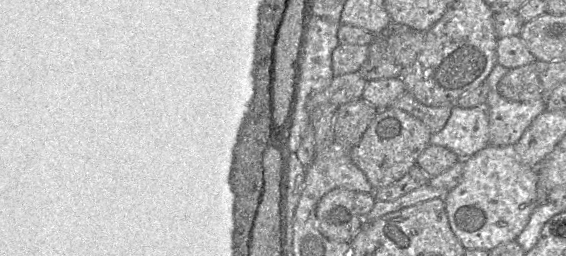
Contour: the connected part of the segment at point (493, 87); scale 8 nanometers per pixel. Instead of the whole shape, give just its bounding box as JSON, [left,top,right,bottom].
[486,63,546,145]

